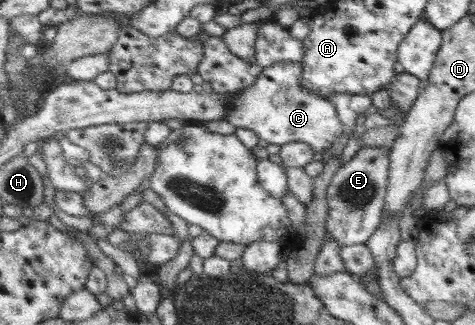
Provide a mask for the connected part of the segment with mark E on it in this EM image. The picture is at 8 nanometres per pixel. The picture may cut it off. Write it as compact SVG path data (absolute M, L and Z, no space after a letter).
M363 146L342 166L338 166L326 189L327 217L324 230L340 246L364 244L380 224L383 196L387 187L388 151L382 147Z

